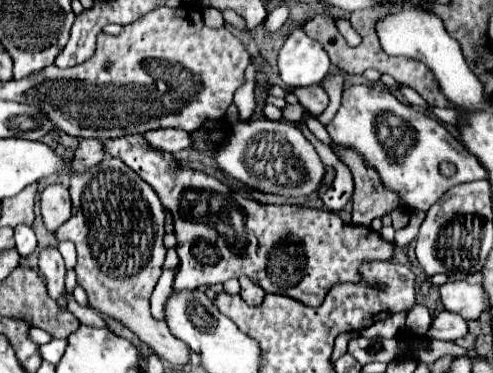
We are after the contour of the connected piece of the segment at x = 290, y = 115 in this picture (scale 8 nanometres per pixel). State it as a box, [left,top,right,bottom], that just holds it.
[283,103,305,121]

